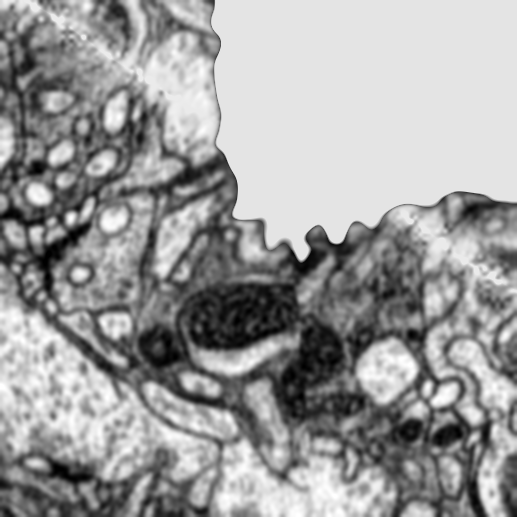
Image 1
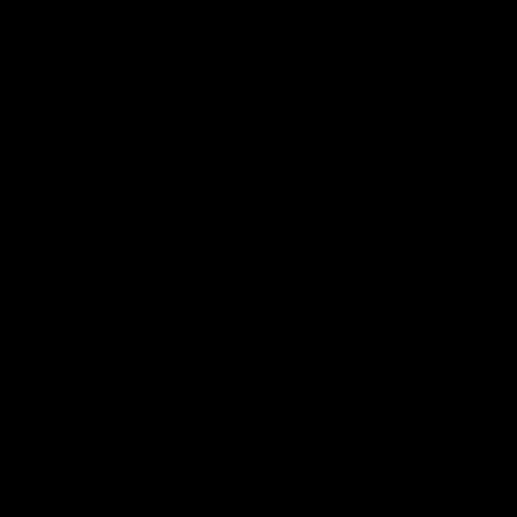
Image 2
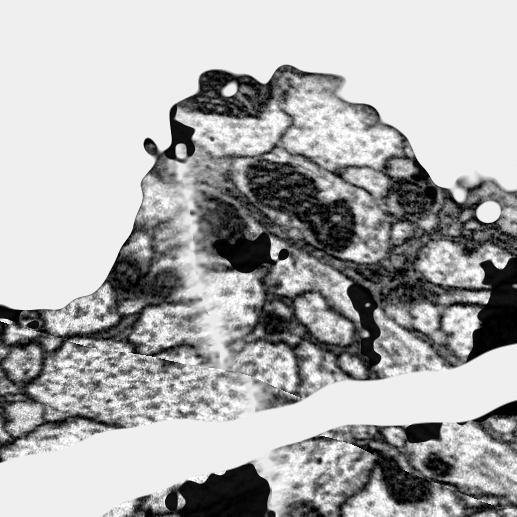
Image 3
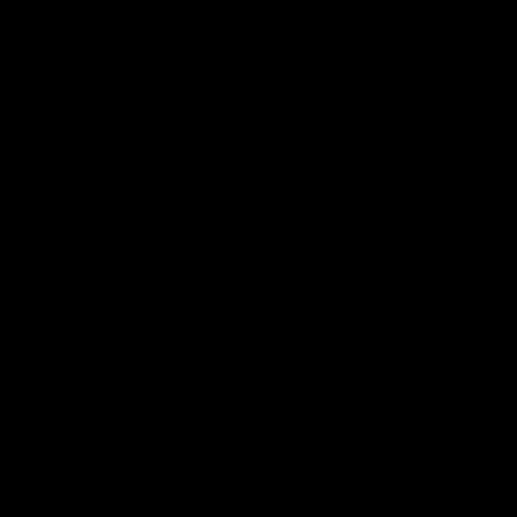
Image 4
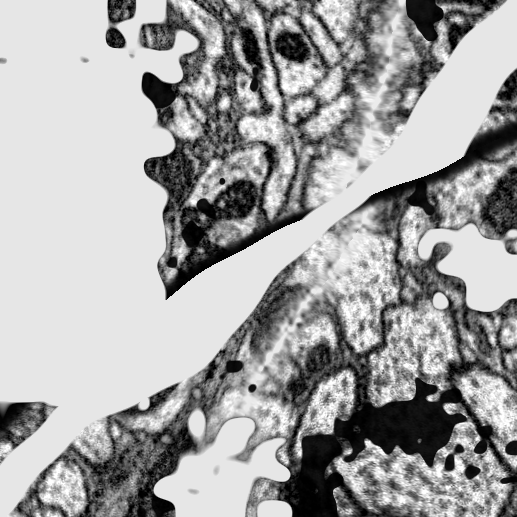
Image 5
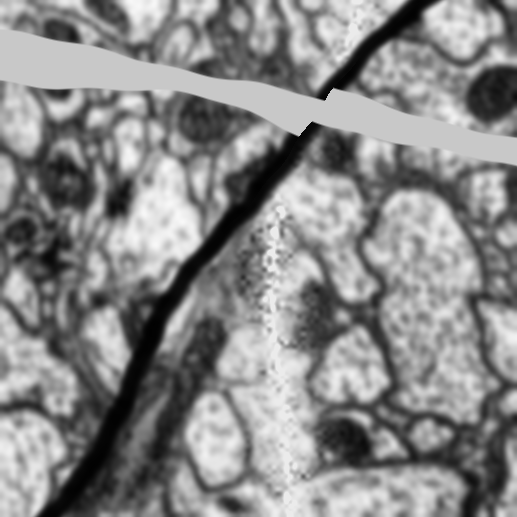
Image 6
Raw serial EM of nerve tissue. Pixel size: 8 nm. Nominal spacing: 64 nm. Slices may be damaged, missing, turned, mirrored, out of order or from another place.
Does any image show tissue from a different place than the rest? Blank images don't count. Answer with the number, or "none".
1

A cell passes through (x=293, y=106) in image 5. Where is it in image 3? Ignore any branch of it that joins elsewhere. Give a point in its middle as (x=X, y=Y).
(x=425, y=318)

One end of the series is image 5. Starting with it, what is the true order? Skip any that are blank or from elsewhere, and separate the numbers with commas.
5, 6, 3

